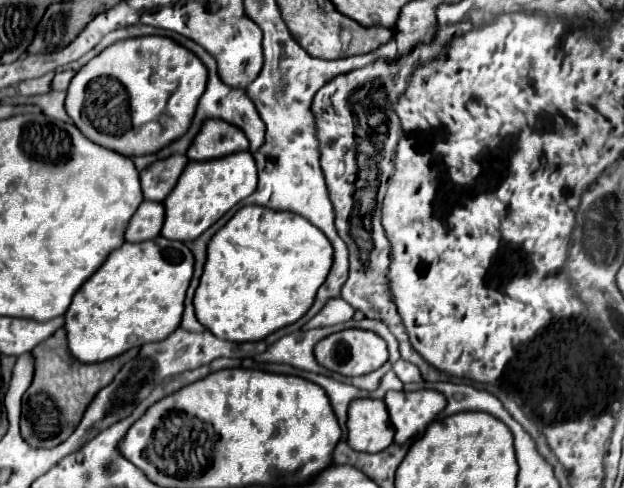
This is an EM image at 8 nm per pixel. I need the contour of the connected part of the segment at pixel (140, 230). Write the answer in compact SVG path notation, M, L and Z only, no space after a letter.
M144 201L128 225L126 241L130 243L150 241L162 233L162 223L164 223L164 205Z

